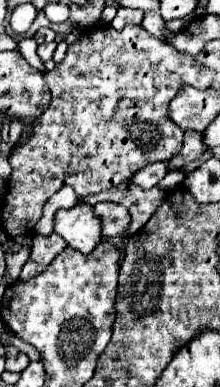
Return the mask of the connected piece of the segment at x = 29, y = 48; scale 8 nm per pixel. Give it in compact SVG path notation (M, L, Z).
M29 38L29 40L21 40L19 44L17 44L17 50L21 52L21 56L23 58L27 58L27 62L29 64L33 64L35 68L39 68L39 70L43 70L45 72L45 66L43 66L43 62L41 62L41 58L37 56L37 42L33 40L33 38Z

